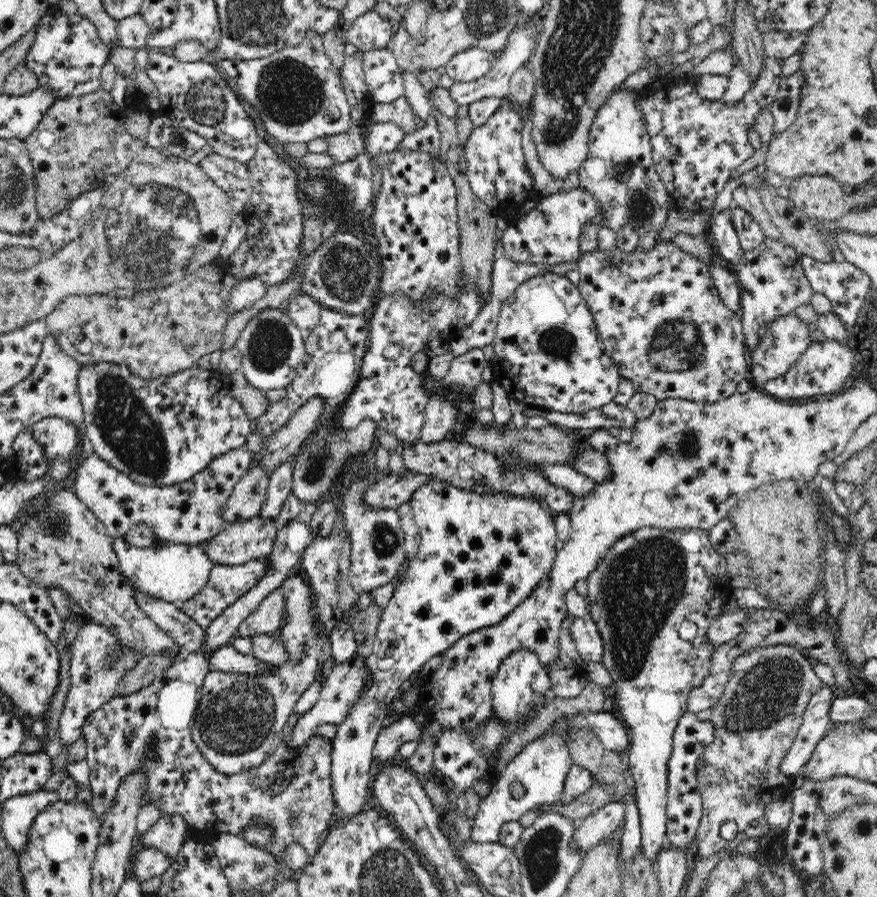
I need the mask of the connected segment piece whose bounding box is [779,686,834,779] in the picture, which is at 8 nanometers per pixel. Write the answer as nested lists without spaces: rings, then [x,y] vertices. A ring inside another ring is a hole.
[[[824,686],[812,696],[804,712],[802,726],[779,766],[779,772],[788,779],[793,779],[802,772],[818,742],[828,734],[830,705],[834,700],[833,691],[834,689]]]

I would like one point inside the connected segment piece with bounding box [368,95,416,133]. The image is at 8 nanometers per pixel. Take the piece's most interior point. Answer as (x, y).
(399, 111)

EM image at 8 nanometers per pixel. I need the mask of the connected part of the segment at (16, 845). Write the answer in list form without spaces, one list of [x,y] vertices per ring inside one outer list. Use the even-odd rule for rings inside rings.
[[[45,788],[33,793],[10,797],[1,802],[2,832],[8,844],[17,852],[24,848],[30,825],[44,807],[58,801],[57,791]]]

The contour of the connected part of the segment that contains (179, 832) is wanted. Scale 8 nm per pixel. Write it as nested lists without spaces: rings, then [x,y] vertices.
[[[161,816],[160,820],[136,842],[135,851],[139,848],[154,846],[160,849],[169,862],[174,862],[180,854],[187,836],[186,823],[179,816]]]

